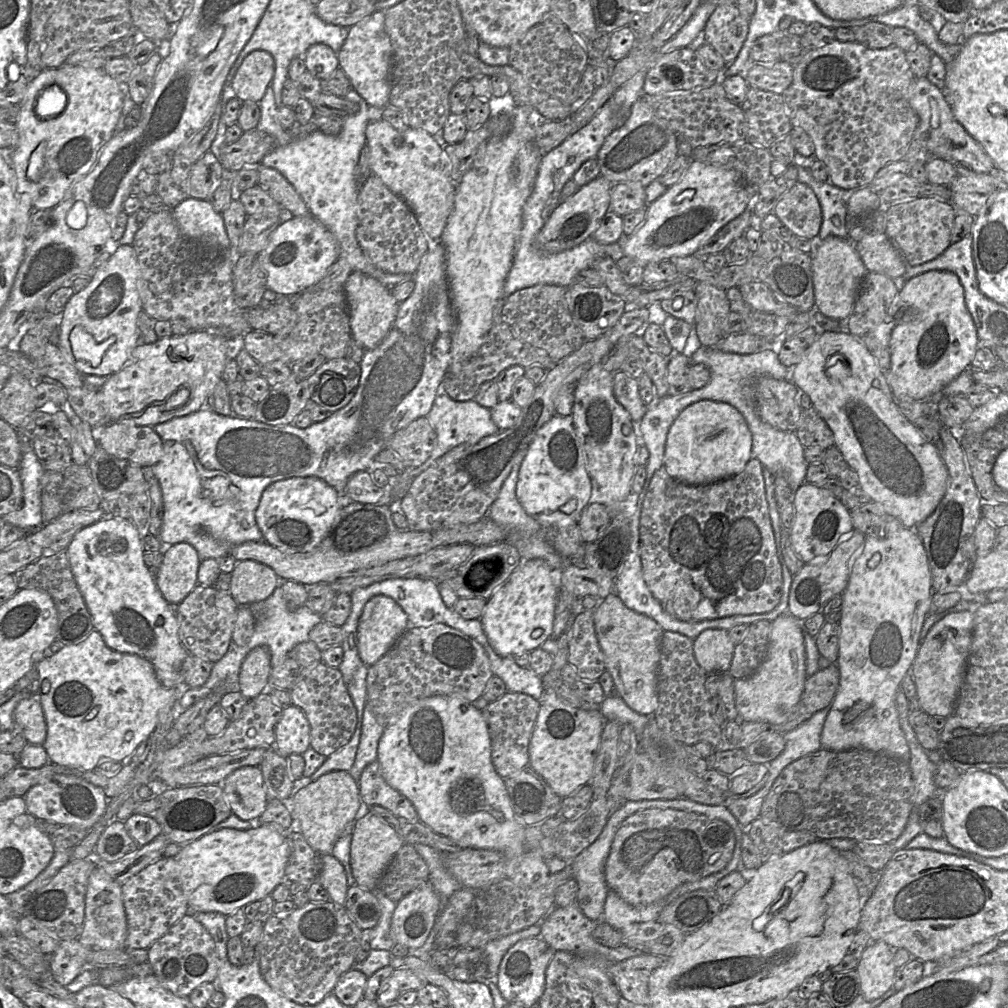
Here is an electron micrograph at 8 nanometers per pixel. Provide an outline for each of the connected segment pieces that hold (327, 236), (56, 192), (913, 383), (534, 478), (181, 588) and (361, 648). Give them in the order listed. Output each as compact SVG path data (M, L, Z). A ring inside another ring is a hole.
M313 215L293 217L282 222L272 234L268 245L258 254L266 272L268 289L285 296L296 296L316 284L340 256L340 246L334 234Z
M63 64L58 68L43 69L27 86L19 104L20 113L16 126L19 141L11 151L11 165L17 177L17 190L31 196L34 210L52 210L65 200L65 196L75 182L87 174L96 163L101 151L116 133L121 116L124 95L128 87L120 84L102 68ZM49 86L60 86L67 95L65 110L58 116L43 119L36 115L35 105L40 94Z
M932 270L909 279L899 289L889 315L893 328L888 346L891 368L886 379L895 400L928 399L971 367L981 342L956 274Z
M554 415L536 433L522 461L516 496L524 510L543 527L578 523L590 503L592 481L586 470L586 453L571 416Z
M188 543L164 546L155 582L169 604L179 604L198 584L200 562L198 552Z
M375 595L364 605L358 623L357 645L361 660L371 666L377 662L409 627L404 610L395 600L386 595Z

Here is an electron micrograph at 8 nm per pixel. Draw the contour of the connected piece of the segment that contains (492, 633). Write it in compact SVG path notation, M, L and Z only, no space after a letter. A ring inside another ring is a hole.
M542 559L524 560L487 600L481 622L490 645L498 655L514 657L531 652L550 638L558 602L558 589L551 569Z

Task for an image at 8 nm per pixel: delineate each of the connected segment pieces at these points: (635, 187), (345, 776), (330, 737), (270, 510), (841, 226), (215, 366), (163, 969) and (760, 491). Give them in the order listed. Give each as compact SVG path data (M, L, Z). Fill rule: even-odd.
M636 182L613 184L610 195L610 210L620 216L647 206L645 187Z
M345 770L328 772L303 787L298 787L295 780L295 792L285 802L291 808L294 827L301 831L306 841L319 855L329 854L348 826L362 813L358 782L350 771Z
M323 661L302 667L296 683L288 691L292 704L302 709L309 720L314 750L328 757L350 741L357 725L357 710L337 667L330 667Z
M292 477L274 482L263 491L255 519L266 543L286 552L308 552L324 539L345 500L346 494L342 498L334 487L318 477Z
M797 167L798 181L808 185L815 193L822 212L822 223L818 238L829 236L848 238L851 220L847 213L847 199L851 192L834 186L829 180L818 181L810 170Z
M190 331L186 335L161 338L151 344L139 343L132 351L127 364L108 376L106 383L101 387L102 407L111 422L154 427L203 409L216 384L222 379L228 360L228 340L228 337L220 334Z
M185 914L147 949L148 962L161 985L178 997L188 997L198 986L215 983L218 967L215 942L193 915Z
M751 458L738 474L720 481L689 485L673 479L664 464L655 471L642 503L640 558L644 580L662 608L682 621L768 613L782 595L782 570L765 496L763 466Z

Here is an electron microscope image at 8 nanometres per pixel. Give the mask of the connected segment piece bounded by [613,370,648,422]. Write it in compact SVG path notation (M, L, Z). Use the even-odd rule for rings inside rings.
M622 370L614 373L613 379L616 400L629 413L634 422L640 422L648 406L643 403L640 397L637 380Z

